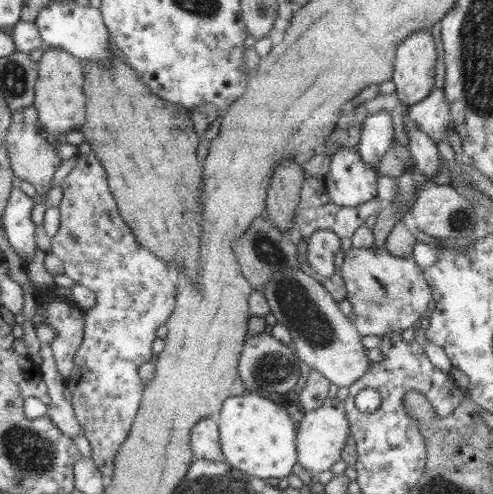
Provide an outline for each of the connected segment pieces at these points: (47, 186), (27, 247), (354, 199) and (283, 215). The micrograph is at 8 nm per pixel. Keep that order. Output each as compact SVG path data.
M37 122L14 123L9 128L7 147L9 157L12 159L12 168L17 176L17 181L26 181L34 186L38 196L46 194L53 188L53 178L57 169L61 166L61 158L57 156L57 150L46 138L41 138L41 126Z
M16 186L4 212L4 231L9 244L20 257L29 260L28 263L23 262L24 267L32 265L31 261L37 252L36 224L31 217L37 200Z
M338 148L333 150L328 172L321 179L329 202L356 207L376 197L375 176L355 150Z
M294 159L279 161L273 169L264 202L267 217L281 233L293 226L292 218L298 208L303 171Z

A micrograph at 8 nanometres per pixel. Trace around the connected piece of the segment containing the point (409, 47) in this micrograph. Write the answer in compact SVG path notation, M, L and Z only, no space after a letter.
M430 28L414 31L396 45L391 79L402 105L419 102L433 87L435 58Z

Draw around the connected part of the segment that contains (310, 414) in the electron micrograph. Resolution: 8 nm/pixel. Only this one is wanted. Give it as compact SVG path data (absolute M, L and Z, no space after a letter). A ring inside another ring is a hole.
M325 398L315 410L306 410L298 422L295 431L297 462L311 476L329 470L340 459L340 452L349 432L349 423L345 416L344 404L336 398Z

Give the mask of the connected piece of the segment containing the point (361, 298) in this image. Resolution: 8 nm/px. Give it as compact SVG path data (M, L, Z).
M370 247L349 248L343 254L343 262L339 265L339 274L344 282L346 299L352 306L352 313L347 316L349 322L359 336L383 336L390 332L402 332L418 323L422 314L431 306L432 294L424 281L420 268L411 258L396 258L388 254L384 248Z

